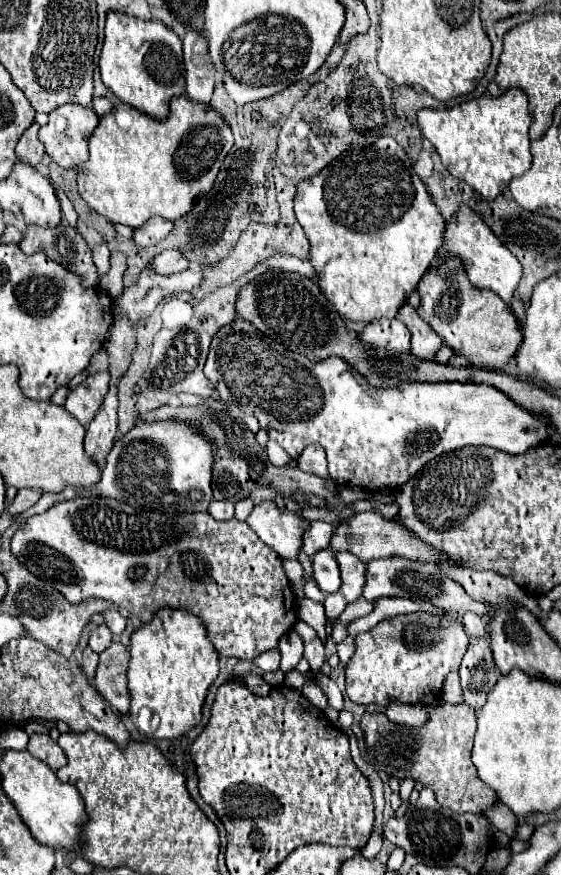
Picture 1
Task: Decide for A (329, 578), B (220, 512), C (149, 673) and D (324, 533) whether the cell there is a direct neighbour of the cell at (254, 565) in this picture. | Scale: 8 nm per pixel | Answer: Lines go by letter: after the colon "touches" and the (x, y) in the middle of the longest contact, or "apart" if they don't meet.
A: apart
B: touches (216, 518)
C: touches (192, 614)
D: apart

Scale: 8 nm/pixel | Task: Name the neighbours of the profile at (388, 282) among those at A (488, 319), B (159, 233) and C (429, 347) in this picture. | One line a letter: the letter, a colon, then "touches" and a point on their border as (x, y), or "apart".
A: touches (426, 272)
B: apart
C: touches (400, 308)

